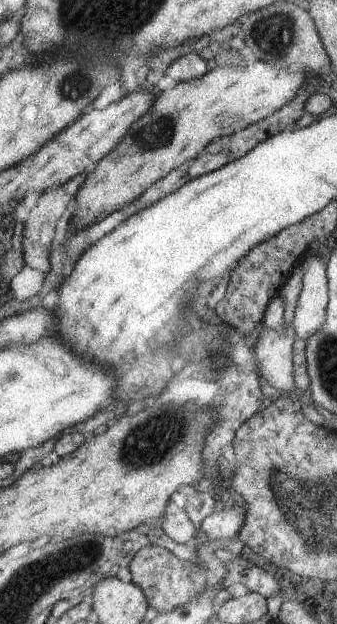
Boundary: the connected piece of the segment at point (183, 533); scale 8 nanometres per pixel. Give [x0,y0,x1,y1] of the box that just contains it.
[153,500,197,544]

